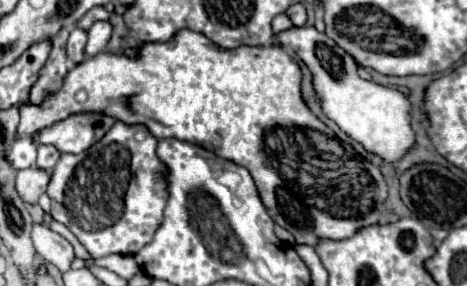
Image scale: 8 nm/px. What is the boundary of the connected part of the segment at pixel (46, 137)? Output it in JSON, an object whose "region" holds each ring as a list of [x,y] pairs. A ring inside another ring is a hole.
{"region":[[[75,113],[63,121],[39,129],[33,135],[35,143],[53,145],[61,153],[81,153],[97,143],[113,125],[113,117],[105,113]]]}

